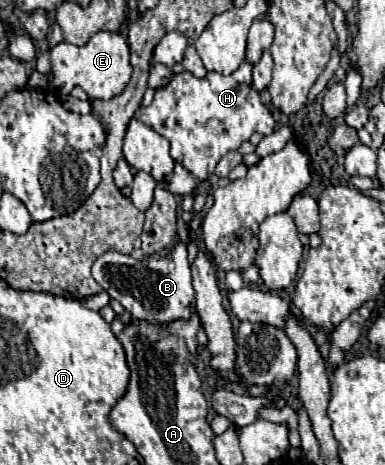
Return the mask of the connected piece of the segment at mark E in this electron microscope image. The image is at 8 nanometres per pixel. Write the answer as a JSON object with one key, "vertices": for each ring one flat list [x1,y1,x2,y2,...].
{"vertices":[[98,32,84,46,68,44,66,40,62,40,54,48,50,48,50,64,54,74,52,88,60,96,66,96,74,86,80,86,92,100,114,98,114,94,120,94,126,88,132,74,128,42,118,32]]}

